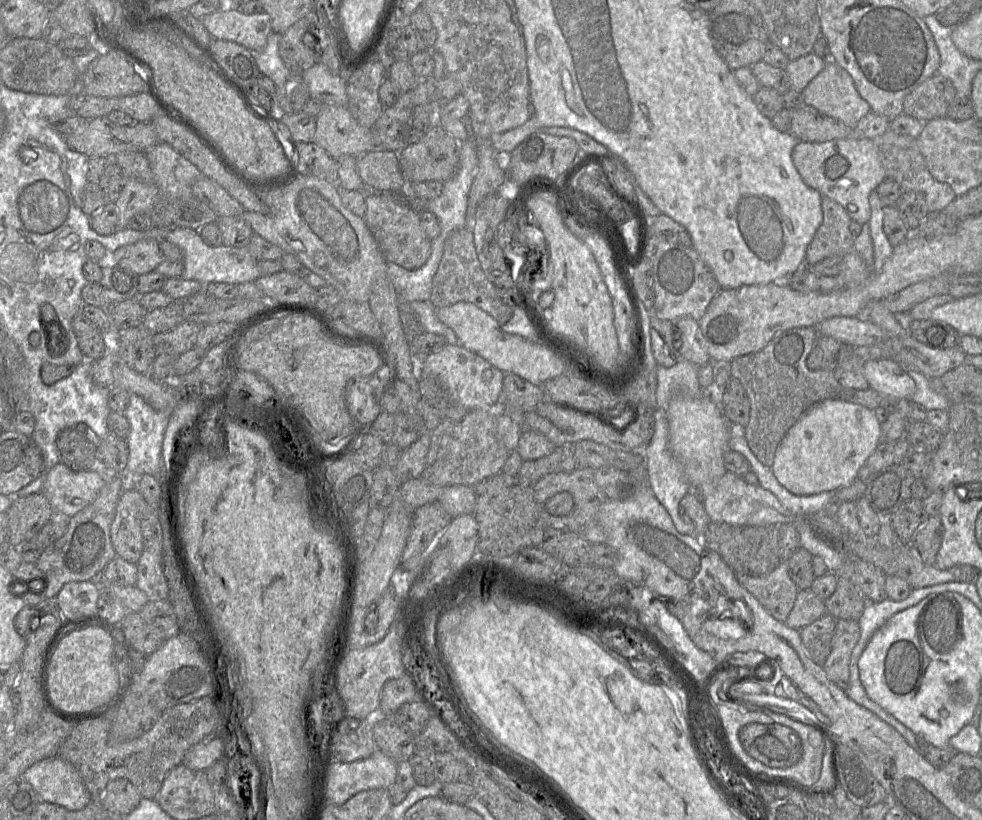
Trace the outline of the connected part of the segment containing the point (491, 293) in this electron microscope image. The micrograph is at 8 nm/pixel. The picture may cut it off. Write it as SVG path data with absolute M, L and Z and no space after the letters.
M465 227L452 231L445 240L443 254L432 281L429 300L436 308L451 306L458 302L470 302L491 315L500 326L506 324L513 314L513 308L502 302L495 285L483 272L475 250L473 232Z

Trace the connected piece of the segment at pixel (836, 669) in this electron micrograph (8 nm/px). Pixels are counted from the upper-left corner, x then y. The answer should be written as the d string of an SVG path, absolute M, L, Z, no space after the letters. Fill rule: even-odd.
M837 620L831 653L822 668L827 677L844 691L850 679L850 658L859 638L858 621Z

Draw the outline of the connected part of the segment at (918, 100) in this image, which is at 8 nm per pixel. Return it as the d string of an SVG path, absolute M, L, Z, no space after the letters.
M936 73L905 96L903 114L923 122L947 116L955 96L956 90L952 82Z

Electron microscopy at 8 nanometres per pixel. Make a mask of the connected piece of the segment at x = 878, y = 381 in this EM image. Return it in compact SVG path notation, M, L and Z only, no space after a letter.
M871 360L863 364L863 373L871 389L881 396L911 400L915 394L914 380L894 361Z

